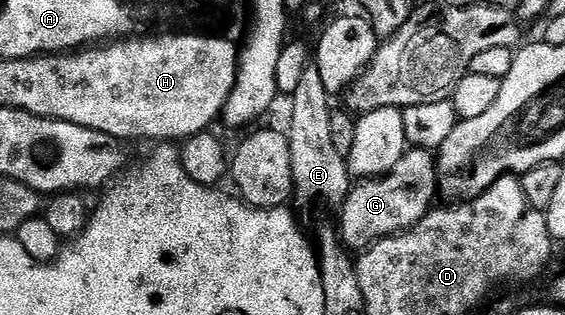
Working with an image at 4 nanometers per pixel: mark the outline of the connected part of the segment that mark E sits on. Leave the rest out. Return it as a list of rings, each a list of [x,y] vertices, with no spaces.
[[[317,63],[306,65],[304,74],[300,74],[300,83],[292,94],[292,100],[294,105],[290,108],[288,135],[292,150],[294,196],[302,204],[323,200],[326,204],[340,206],[346,201],[346,195],[351,190],[352,177],[347,157],[341,156],[332,143],[332,96],[326,91],[324,78],[320,78]]]

